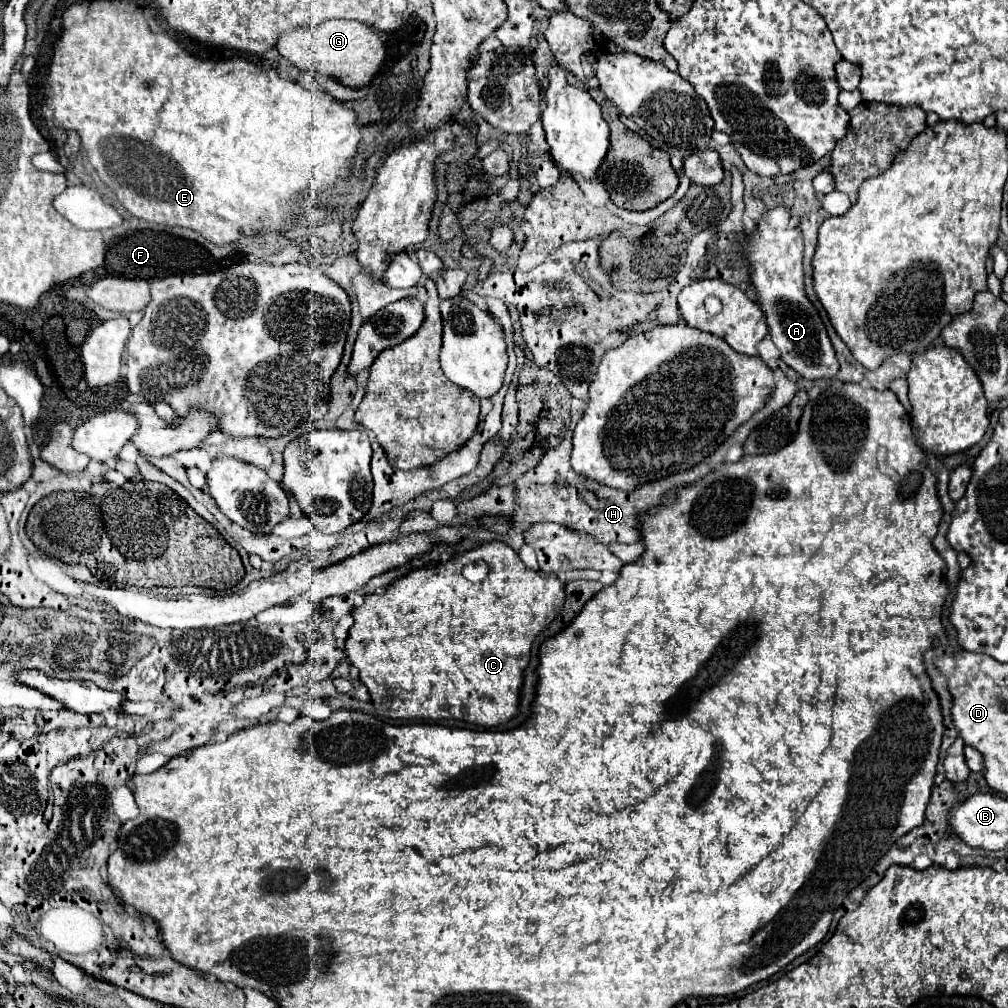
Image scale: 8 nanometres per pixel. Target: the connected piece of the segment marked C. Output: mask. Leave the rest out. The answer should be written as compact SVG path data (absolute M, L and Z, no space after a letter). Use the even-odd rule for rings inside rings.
M488 542L488 544L482 544L478 548L472 548L472 550L464 552L462 556L450 558L446 562L438 562L438 564L430 564L430 566L412 570L404 578L398 578L394 584L390 584L390 588L384 594L368 594L368 596L364 596L362 606L356 606L352 610L354 624L348 630L346 656L348 656L350 664L354 668L358 668L358 676L366 684L366 688L368 688L368 692L372 696L372 704L374 704L376 712L382 714L382 716L390 716L390 718L424 718L424 720L454 718L454 720L462 720L462 722L476 724L476 726L498 726L498 724L508 722L516 714L518 696L520 696L520 684L522 684L522 670L526 668L526 664L530 660L532 642L560 614L560 610L564 606L564 598L566 598L564 584L554 574L544 574L540 570L528 568L518 558L518 554L504 542ZM474 562L486 562L488 564L488 574L486 574L486 578L480 584L468 582L462 576L462 568L468 566L468 564L474 564ZM392 696L398 696L404 702L396 710L388 708L388 702L392 700Z

